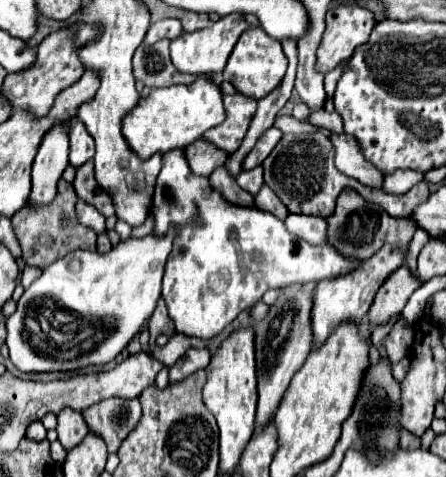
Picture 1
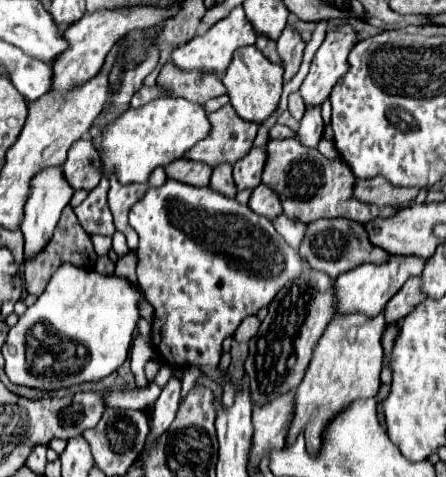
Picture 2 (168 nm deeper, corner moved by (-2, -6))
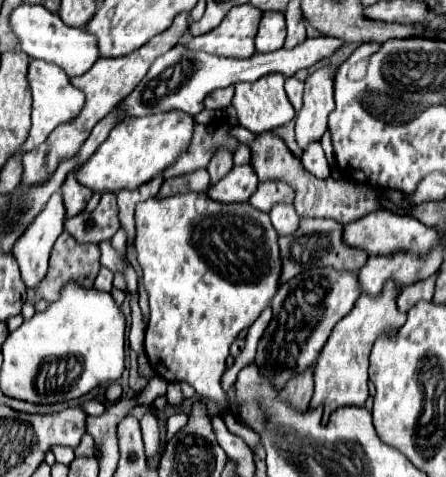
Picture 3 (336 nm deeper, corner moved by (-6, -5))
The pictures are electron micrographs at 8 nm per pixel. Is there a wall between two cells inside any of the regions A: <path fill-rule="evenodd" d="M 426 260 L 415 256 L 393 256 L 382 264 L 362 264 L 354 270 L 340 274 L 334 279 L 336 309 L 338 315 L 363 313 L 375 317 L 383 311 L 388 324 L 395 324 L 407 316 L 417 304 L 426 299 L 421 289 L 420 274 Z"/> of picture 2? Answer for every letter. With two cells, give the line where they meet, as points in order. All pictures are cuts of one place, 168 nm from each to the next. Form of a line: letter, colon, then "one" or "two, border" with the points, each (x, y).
A: two, border (419, 277), (412, 276), (386, 302), (383, 310)

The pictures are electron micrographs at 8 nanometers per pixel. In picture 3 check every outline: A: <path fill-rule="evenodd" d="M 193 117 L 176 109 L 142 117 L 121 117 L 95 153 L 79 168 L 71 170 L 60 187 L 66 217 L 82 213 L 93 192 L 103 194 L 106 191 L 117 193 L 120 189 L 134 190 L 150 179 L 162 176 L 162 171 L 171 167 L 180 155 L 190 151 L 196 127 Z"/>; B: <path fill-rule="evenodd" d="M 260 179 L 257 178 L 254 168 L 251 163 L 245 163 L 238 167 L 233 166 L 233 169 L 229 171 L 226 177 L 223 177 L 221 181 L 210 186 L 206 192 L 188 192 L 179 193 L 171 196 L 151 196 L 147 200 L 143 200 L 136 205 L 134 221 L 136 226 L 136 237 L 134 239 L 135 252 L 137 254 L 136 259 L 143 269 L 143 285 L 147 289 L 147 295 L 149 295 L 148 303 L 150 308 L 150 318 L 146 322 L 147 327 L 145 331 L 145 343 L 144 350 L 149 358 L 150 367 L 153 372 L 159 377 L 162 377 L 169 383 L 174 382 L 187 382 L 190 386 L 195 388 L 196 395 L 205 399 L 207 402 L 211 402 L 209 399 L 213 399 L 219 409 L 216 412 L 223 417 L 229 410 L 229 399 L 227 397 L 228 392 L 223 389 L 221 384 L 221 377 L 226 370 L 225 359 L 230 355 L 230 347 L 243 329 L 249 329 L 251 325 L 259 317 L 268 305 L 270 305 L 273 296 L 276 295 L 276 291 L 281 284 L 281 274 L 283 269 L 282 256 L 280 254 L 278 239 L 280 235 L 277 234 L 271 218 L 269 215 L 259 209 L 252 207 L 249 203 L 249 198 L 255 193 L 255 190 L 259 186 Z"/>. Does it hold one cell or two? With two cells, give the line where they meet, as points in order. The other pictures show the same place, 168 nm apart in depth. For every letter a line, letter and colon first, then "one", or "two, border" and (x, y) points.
A: two, border (76, 170), (75, 177), (93, 191)
B: two, border (205, 192), (221, 202), (247, 202)

